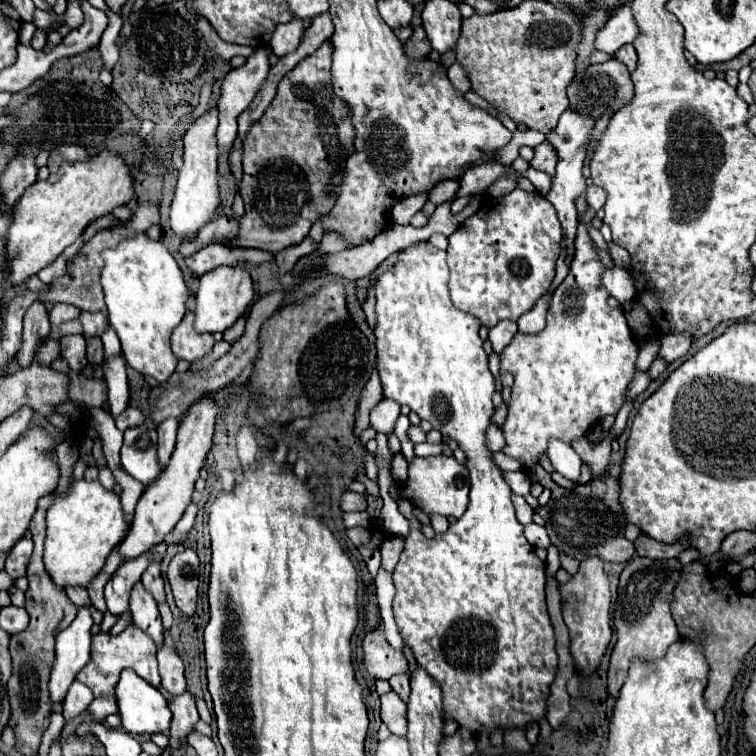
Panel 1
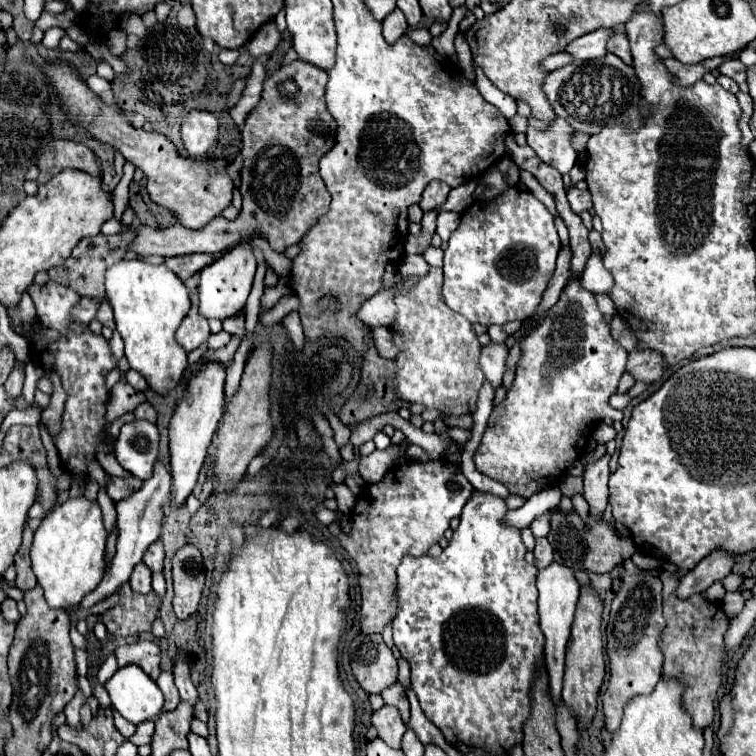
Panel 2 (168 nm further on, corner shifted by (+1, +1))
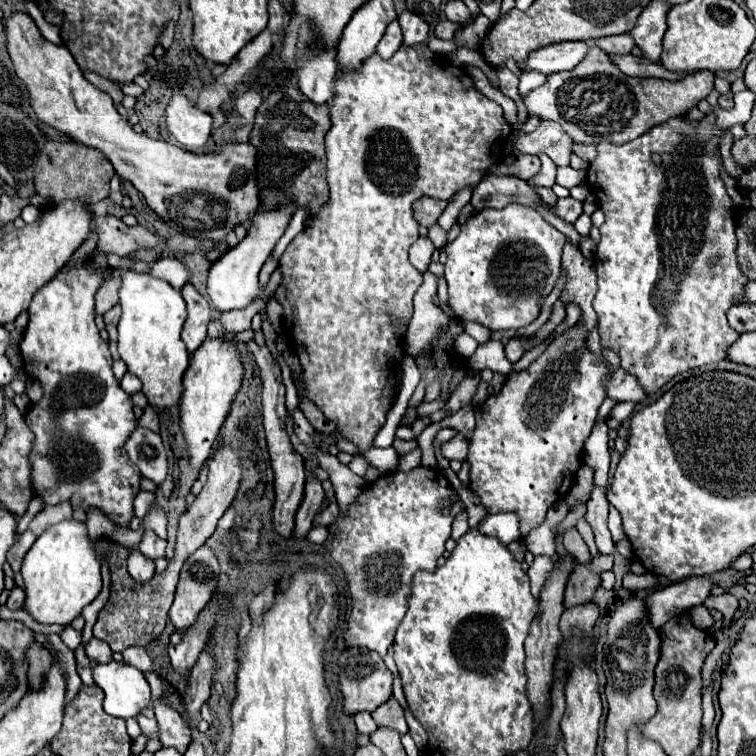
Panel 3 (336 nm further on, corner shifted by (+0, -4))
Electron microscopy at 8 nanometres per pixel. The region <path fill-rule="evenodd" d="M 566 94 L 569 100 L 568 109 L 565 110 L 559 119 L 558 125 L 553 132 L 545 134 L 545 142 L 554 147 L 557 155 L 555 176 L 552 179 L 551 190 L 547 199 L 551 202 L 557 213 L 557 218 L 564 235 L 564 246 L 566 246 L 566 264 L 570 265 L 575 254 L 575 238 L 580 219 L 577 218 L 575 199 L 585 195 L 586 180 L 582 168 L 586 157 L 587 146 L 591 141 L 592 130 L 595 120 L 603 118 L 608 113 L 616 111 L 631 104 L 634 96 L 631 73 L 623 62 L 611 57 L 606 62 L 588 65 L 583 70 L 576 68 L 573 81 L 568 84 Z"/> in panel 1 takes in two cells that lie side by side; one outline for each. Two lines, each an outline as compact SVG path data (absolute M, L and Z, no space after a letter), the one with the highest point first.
M615 57L606 62L588 65L585 70L578 67L573 81L566 88L566 94L569 100L568 109L599 120L608 113L616 113L623 106L631 104L634 96L631 73L628 67Z
M566 109L559 119L558 125L553 132L545 134L545 142L549 142L554 147L557 155L555 176L552 179L551 190L547 194L547 199L551 202L557 213L557 218L564 235L564 246L566 246L566 264L570 265L575 254L575 238L580 219L577 218L577 208L575 199L585 195L586 180L583 176L582 168L586 157L587 146L591 141L592 130L595 120L593 117L585 116L582 113Z

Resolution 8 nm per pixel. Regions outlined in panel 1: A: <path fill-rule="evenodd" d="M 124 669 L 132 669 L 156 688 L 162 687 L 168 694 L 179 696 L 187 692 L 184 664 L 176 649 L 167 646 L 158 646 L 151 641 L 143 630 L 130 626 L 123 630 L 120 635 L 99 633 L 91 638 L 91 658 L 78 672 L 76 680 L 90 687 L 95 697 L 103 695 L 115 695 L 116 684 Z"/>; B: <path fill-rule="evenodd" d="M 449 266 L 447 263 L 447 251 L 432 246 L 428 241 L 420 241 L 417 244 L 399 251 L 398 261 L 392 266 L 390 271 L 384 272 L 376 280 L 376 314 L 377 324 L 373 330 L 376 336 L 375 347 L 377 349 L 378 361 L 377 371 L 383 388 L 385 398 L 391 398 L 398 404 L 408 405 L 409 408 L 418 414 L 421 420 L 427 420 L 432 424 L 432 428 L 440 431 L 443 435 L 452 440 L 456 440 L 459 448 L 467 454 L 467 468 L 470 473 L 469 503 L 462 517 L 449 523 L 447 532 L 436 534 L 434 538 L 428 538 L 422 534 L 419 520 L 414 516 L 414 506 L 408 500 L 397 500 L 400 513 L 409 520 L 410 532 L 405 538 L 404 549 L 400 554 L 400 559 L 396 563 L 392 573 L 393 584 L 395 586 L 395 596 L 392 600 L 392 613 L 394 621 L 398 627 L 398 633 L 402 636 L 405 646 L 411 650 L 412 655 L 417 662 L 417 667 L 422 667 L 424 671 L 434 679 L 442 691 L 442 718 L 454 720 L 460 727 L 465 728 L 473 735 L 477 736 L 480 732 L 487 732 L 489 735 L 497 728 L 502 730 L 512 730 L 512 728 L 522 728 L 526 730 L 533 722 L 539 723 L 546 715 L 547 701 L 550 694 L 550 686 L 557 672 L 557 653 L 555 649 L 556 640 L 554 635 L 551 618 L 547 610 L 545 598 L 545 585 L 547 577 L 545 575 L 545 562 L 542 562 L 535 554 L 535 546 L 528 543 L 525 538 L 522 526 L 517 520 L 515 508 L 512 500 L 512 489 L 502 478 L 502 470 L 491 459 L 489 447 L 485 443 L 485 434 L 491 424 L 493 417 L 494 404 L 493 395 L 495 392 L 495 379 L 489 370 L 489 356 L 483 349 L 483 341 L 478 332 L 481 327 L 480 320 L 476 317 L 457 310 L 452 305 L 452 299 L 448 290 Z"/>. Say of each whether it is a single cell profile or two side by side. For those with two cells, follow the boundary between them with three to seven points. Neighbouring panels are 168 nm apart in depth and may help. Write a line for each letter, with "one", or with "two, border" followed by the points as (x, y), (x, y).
A: two, border (158, 646), (156, 649), (156, 661), (160, 676), (160, 686)
B: one

